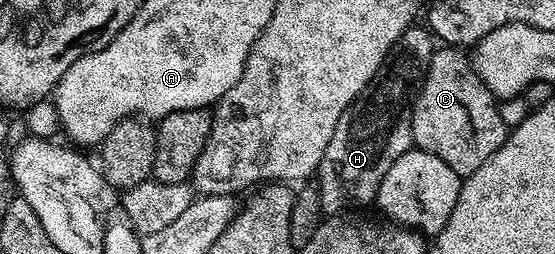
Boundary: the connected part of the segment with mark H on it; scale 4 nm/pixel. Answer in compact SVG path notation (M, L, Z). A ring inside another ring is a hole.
M413 25L404 32L404 36L395 43L384 58L384 64L376 70L376 75L366 85L366 89L338 117L338 129L334 129L334 137L330 137L330 145L326 145L326 153L320 162L318 172L318 188L321 197L321 209L328 217L341 214L343 207L351 203L369 203L375 200L382 177L390 173L390 165L402 157L413 146L412 142L412 104L424 84L428 66L432 60L434 39L427 26Z

